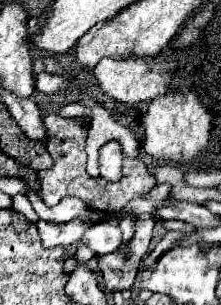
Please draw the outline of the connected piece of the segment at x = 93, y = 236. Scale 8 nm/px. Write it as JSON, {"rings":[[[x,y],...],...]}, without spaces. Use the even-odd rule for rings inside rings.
{"rings":[[[112,216],[106,222],[100,222],[100,224],[94,224],[92,228],[88,228],[80,240],[76,240],[74,244],[64,248],[66,250],[64,260],[72,258],[80,246],[88,246],[96,254],[110,254],[110,252],[118,250],[120,242],[122,242],[122,232],[120,232],[118,222],[120,222],[120,216]]]}

